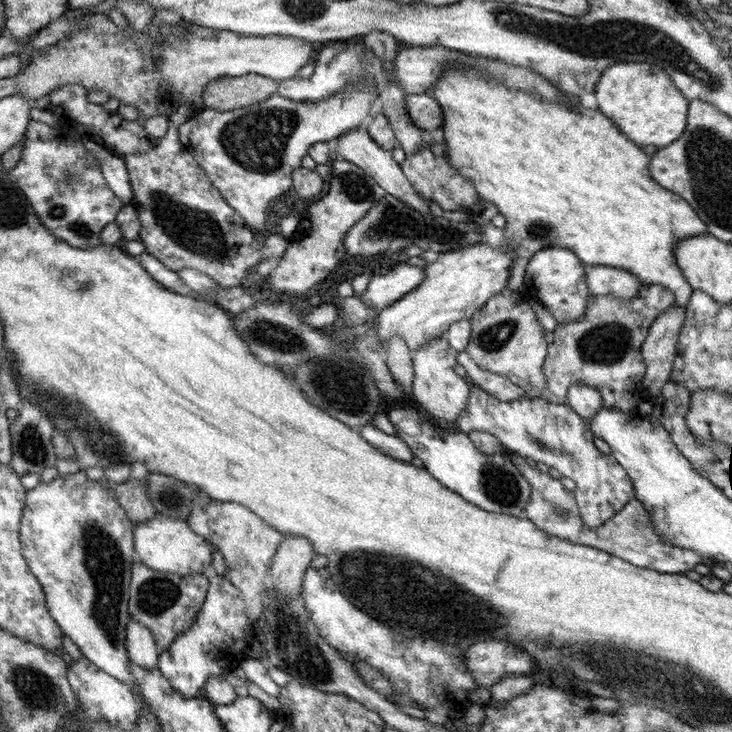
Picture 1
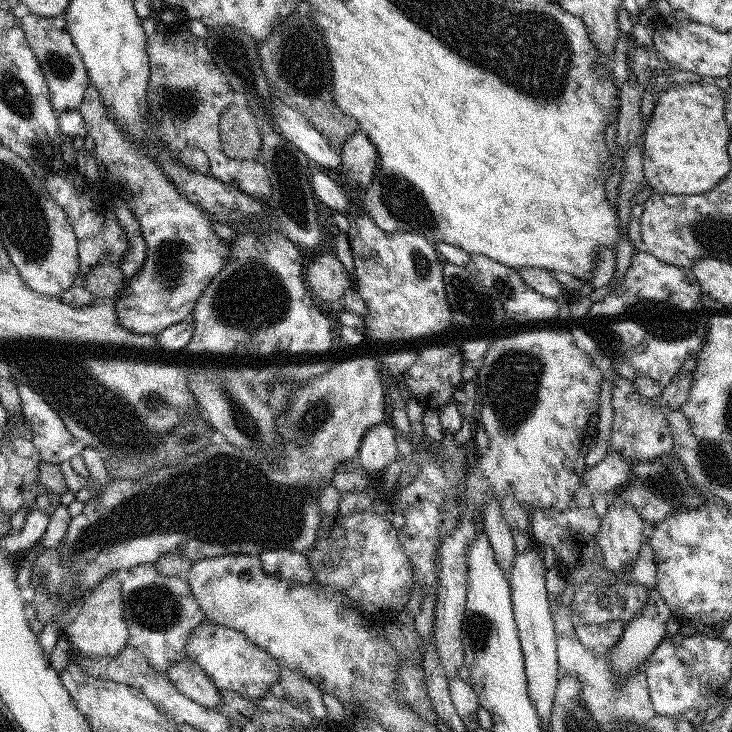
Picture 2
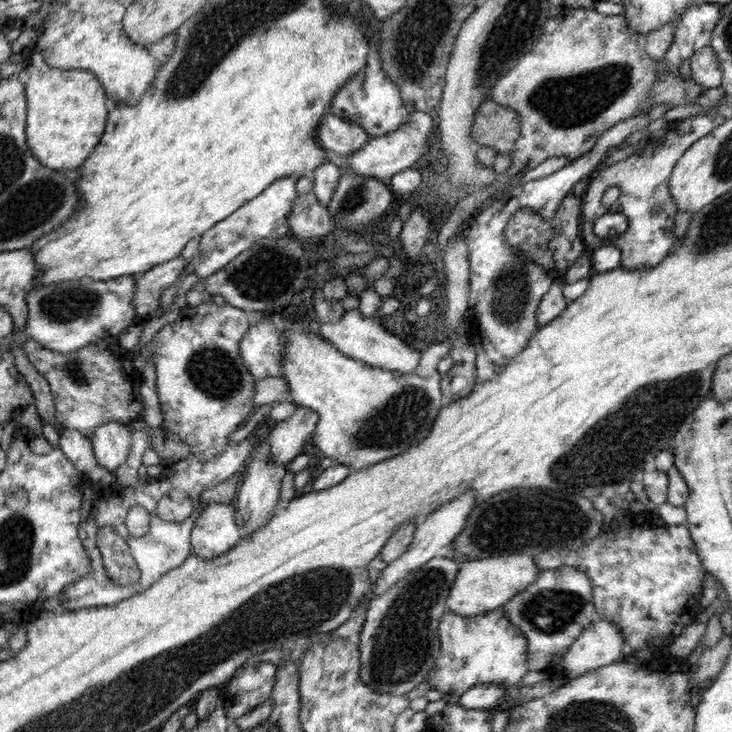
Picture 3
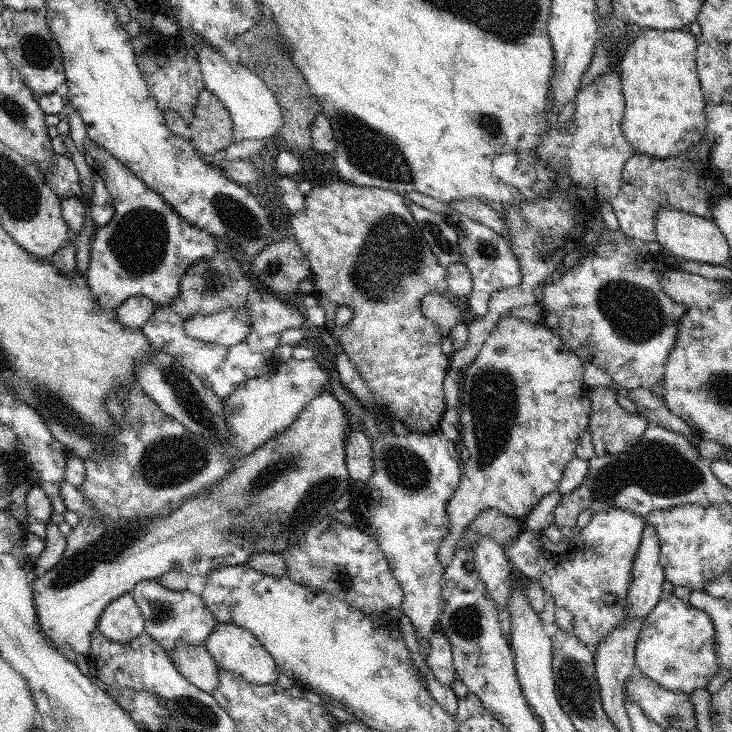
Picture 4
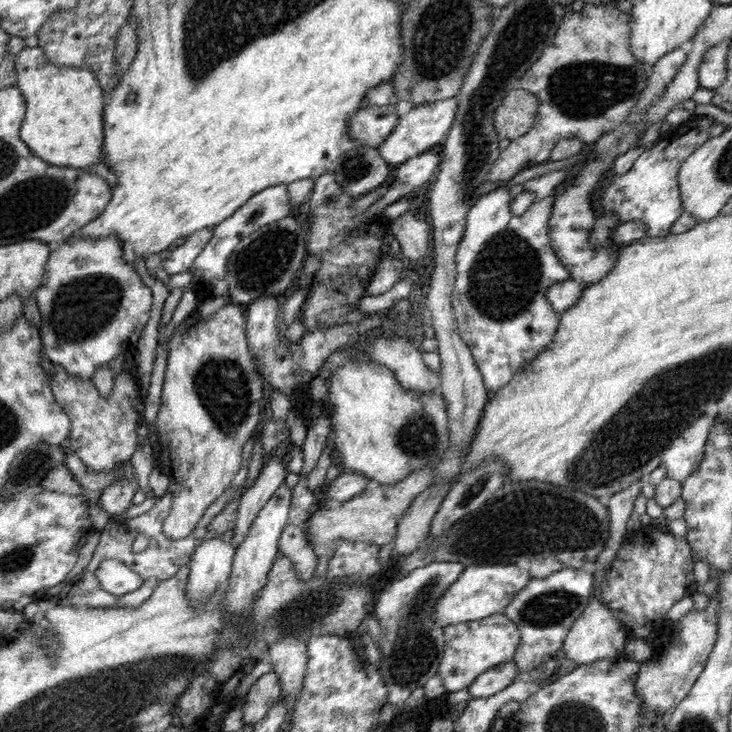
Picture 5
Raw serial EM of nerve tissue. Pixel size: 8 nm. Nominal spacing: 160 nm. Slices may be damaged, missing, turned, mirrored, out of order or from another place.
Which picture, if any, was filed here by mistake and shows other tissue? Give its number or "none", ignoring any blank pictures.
none

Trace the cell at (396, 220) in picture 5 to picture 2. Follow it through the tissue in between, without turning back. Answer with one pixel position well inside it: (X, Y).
(327, 277)

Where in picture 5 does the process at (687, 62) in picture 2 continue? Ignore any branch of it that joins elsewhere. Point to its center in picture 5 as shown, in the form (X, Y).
(20, 16)

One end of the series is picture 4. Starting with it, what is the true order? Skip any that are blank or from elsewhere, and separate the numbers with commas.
4, 2, 5, 3, 1

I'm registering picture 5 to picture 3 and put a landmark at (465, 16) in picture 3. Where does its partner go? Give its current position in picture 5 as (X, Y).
(483, 6)

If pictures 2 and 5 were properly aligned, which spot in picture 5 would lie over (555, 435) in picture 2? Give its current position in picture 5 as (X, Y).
(188, 457)

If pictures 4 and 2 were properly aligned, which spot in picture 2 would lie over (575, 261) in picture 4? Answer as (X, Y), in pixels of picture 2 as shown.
(603, 294)

